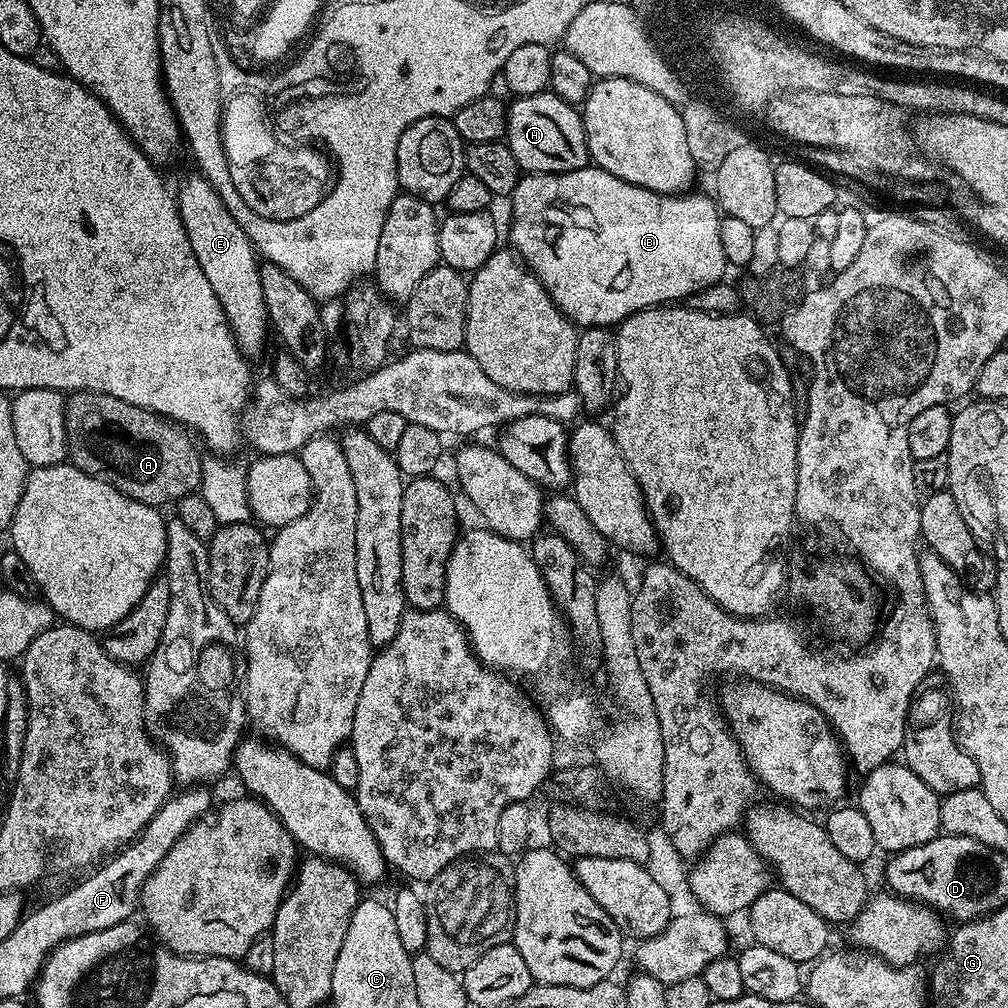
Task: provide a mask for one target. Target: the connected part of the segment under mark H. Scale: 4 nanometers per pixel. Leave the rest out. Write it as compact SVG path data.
M550 90L521 96L507 105L508 131L506 143L518 166L525 173L573 172L589 167L588 139L584 133L581 109L568 104Z

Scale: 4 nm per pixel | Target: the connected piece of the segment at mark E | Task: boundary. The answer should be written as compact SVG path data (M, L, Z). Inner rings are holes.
M193 174L186 177L181 182L180 189L175 189L174 195L186 238L190 238L190 250L194 250L194 258L198 258L202 274L206 274L218 302L222 302L222 310L241 354L246 358L253 358L263 350L264 343L270 337L266 302L262 302L258 253L246 230L238 226L234 214L226 210L226 202L218 198L214 186L210 186L204 176Z

